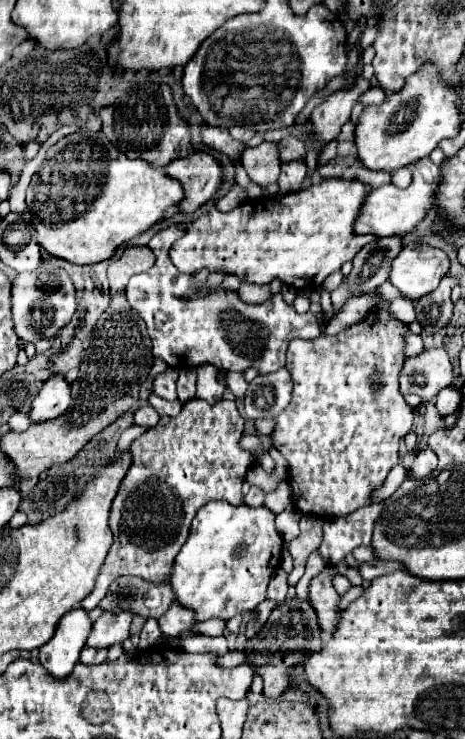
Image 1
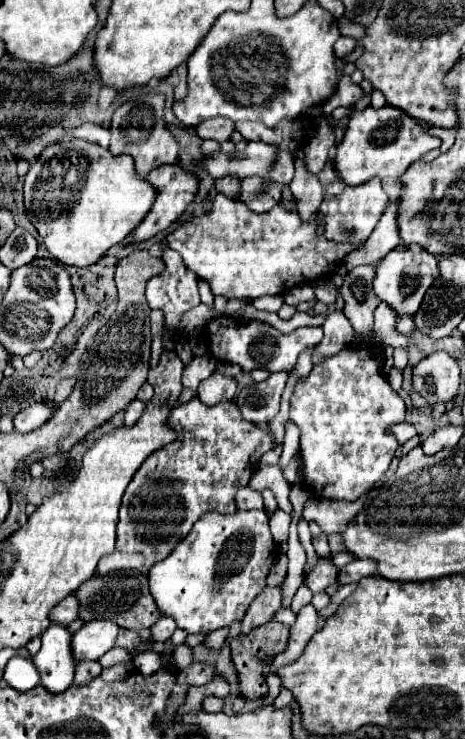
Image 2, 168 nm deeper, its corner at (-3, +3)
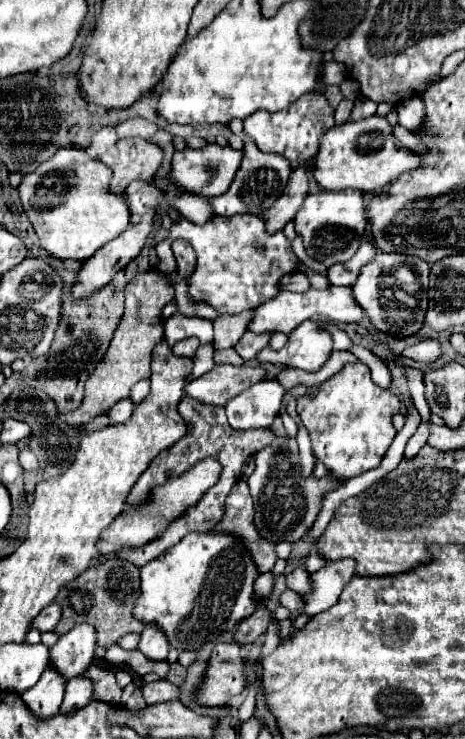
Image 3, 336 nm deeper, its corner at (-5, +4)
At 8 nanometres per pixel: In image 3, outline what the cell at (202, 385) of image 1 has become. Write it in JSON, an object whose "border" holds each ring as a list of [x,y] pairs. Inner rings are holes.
{"border":[[[215,365],[209,373],[191,381],[185,393],[193,399],[209,405],[225,405],[229,399],[239,395],[251,383],[265,377],[265,371],[257,365]]]}

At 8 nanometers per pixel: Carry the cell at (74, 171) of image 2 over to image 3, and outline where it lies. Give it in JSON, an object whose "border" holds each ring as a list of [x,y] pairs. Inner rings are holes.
{"border":[[[59,147],[51,159],[41,163],[33,173],[25,175],[19,185],[21,205],[41,241],[41,247],[59,259],[87,261],[99,247],[119,237],[131,223],[131,209],[125,193],[113,193],[111,183],[113,171],[107,169],[99,159],[91,159],[83,147]]]}

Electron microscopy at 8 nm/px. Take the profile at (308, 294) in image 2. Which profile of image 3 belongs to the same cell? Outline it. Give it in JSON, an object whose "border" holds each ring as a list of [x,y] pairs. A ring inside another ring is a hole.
{"border":[[[329,287],[325,291],[315,291],[309,289],[307,293],[293,293],[293,291],[279,291],[279,295],[275,295],[275,299],[269,299],[267,303],[261,303],[249,323],[249,331],[253,333],[263,333],[263,331],[283,331],[283,333],[291,333],[299,323],[303,323],[305,319],[311,321],[331,321],[331,323],[359,323],[365,319],[365,311],[363,307],[355,301],[355,297],[351,295],[351,287]]]}

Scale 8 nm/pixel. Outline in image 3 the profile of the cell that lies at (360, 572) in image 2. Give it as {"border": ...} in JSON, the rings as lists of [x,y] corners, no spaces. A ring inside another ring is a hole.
{"border":[[[339,559],[329,561],[325,567],[315,571],[313,577],[313,591],[303,595],[307,607],[305,615],[317,615],[333,607],[343,591],[343,587],[355,577],[355,559]]]}

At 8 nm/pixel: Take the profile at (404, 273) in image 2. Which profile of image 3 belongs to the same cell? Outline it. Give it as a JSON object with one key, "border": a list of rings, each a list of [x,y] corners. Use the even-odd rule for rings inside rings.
{"border":[[[379,253],[369,265],[361,269],[359,279],[353,285],[353,295],[359,305],[367,311],[371,325],[377,331],[393,333],[393,335],[413,335],[423,327],[425,311],[427,311],[427,285],[429,285],[429,263],[419,257],[409,257],[401,253]],[[401,267],[409,267],[413,273],[413,281],[401,281],[397,271]]]}

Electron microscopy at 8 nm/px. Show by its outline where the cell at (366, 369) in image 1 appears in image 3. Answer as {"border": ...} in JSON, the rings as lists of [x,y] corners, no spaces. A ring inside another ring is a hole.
{"border":[[[361,361],[345,363],[341,371],[317,385],[315,395],[297,399],[297,413],[309,431],[313,453],[325,463],[335,481],[347,481],[381,465],[397,433],[391,417],[401,407],[403,401],[393,391],[375,387],[369,367]]]}

